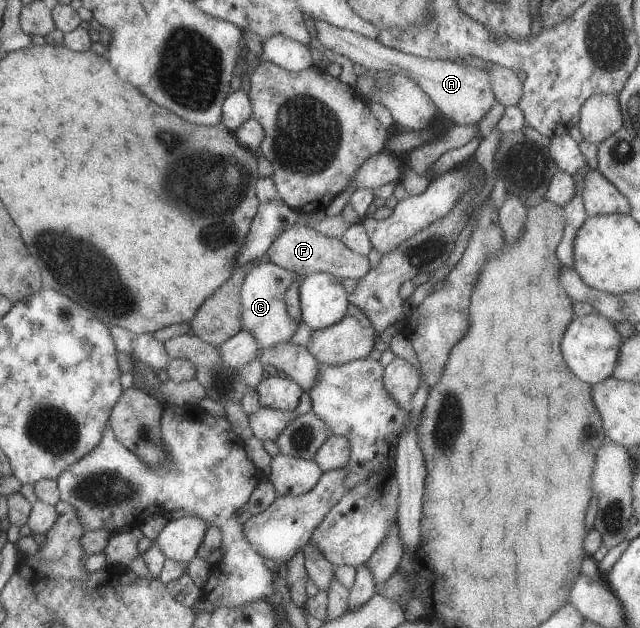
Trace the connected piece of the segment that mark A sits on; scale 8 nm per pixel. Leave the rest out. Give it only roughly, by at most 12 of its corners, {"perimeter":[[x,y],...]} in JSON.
{"perimeter":[[314,20],[326,50],[418,84],[452,124],[497,102],[484,69],[426,59]]}

